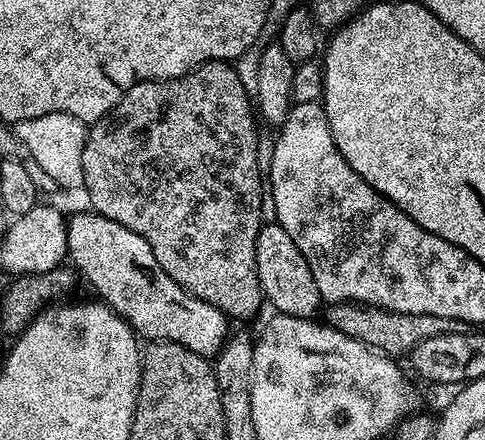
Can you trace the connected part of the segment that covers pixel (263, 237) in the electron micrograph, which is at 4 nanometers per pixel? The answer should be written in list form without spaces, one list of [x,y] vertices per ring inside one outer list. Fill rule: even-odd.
[[[262,223],[259,238],[255,242],[255,266],[259,274],[262,297],[267,301],[268,307],[270,304],[274,308],[274,313],[312,320],[318,315],[317,311],[322,311],[323,297],[319,294],[319,286],[315,286],[315,274],[311,274],[311,266],[307,266],[303,250],[295,246],[291,234],[287,234],[281,224]]]

